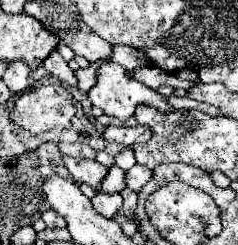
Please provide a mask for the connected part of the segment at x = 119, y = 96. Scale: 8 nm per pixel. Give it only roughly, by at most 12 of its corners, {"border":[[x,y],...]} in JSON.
{"border":[[117,63],[97,69],[89,101],[127,121],[137,105],[173,111],[163,95]]}

